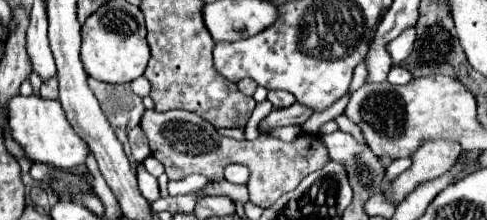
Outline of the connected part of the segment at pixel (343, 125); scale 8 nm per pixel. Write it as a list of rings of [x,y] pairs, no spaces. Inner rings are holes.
[[[339,115],[339,117],[335,117],[335,121],[337,121],[337,125],[339,125],[339,129],[341,131],[345,131],[345,133],[351,133],[361,145],[365,145],[365,139],[363,139],[363,135],[357,131],[357,127],[353,125],[353,121],[349,121],[345,115]]]

